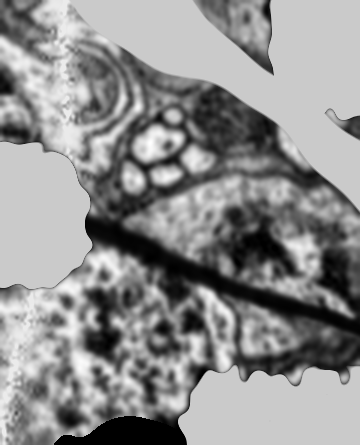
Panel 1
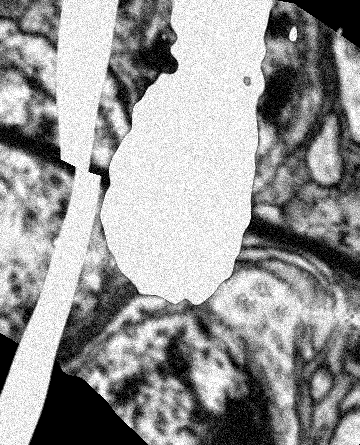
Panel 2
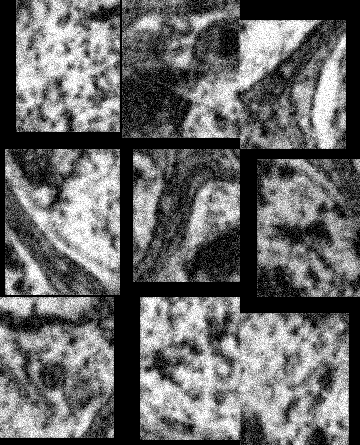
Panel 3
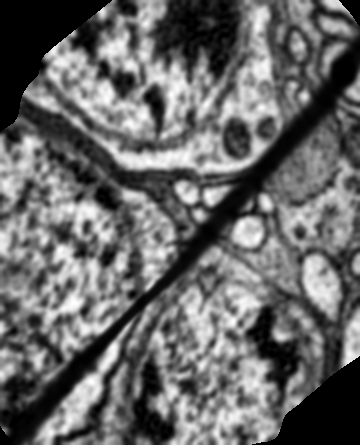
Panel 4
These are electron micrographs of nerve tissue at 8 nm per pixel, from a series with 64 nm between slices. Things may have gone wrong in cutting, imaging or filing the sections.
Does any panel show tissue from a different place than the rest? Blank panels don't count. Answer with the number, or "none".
3

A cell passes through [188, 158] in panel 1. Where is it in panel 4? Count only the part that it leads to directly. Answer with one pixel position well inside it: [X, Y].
[250, 231]

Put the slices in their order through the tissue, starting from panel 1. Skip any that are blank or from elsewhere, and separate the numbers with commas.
1, 2, 4

